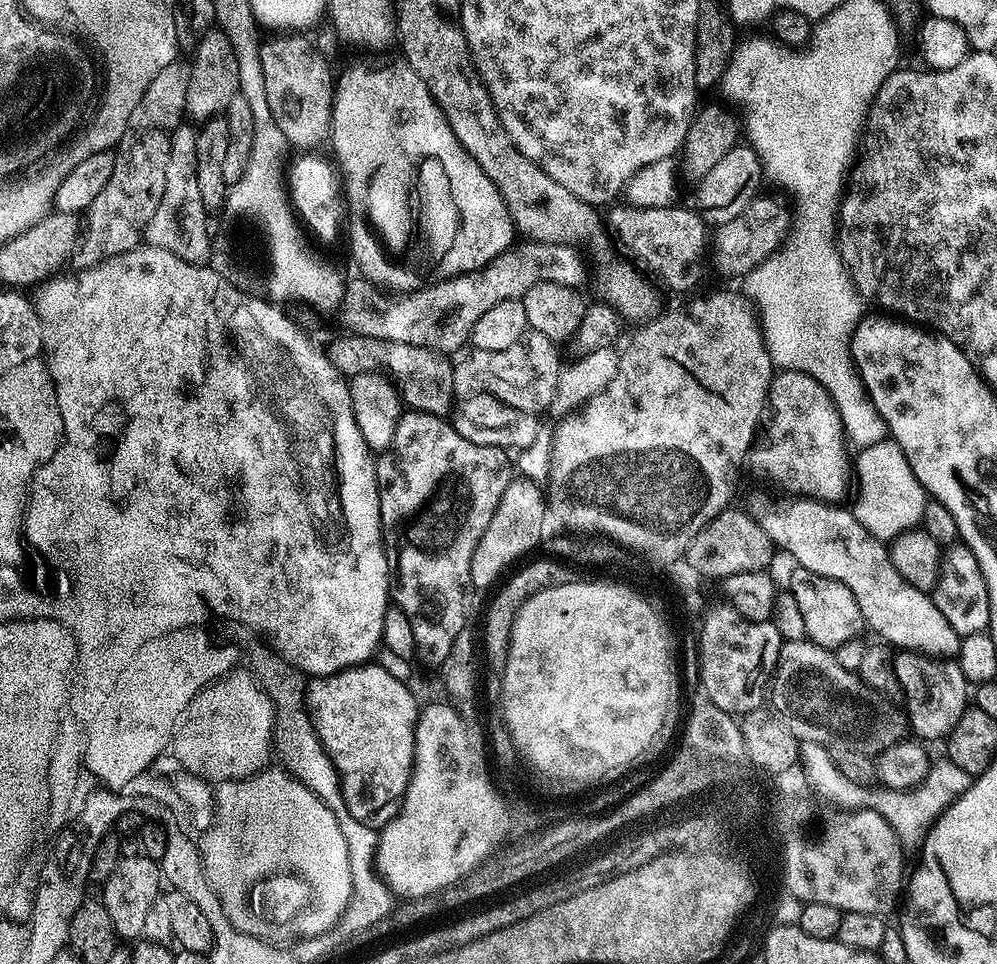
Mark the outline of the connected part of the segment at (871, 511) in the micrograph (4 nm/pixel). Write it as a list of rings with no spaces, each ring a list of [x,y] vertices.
[[[891,438],[874,442],[874,446],[866,446],[855,453],[854,492],[855,488],[856,501],[850,504],[851,512],[862,526],[866,526],[866,530],[870,530],[870,534],[885,542],[913,531],[923,521],[924,508],[930,502],[928,493],[918,478],[914,478],[914,470],[910,470],[906,454]]]

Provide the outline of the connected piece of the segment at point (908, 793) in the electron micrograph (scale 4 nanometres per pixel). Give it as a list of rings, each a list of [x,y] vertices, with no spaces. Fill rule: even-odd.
[[[802,740],[800,743],[799,763],[800,770],[801,768],[803,770],[801,770],[803,781],[817,797],[828,796],[837,807],[874,809],[892,823],[900,844],[908,850],[912,850],[912,847],[915,849],[923,843],[936,817],[946,811],[952,802],[971,786],[974,779],[970,774],[966,774],[966,770],[954,766],[954,762],[940,758],[940,760],[933,759],[929,763],[926,778],[922,778],[922,782],[912,788],[856,784],[834,766],[825,745],[810,740]]]

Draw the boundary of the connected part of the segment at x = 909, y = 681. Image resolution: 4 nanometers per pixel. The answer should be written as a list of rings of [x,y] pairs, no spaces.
[[[900,650],[895,653],[892,670],[899,691],[904,691],[903,707],[911,735],[924,742],[943,741],[970,706],[970,685],[959,664],[952,658],[937,658],[925,655],[922,651]]]

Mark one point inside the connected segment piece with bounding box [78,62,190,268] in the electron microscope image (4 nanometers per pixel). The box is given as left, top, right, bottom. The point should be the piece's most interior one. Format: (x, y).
(117, 221)

